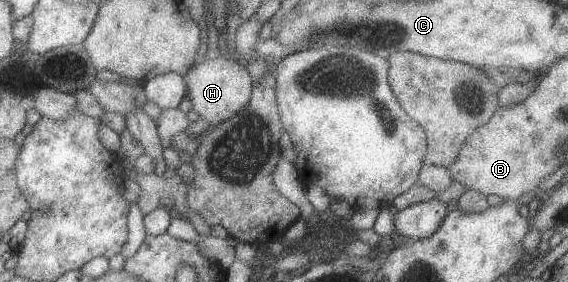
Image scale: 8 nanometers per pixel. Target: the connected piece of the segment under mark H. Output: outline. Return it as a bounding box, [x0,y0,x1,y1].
[185,55,254,126]

